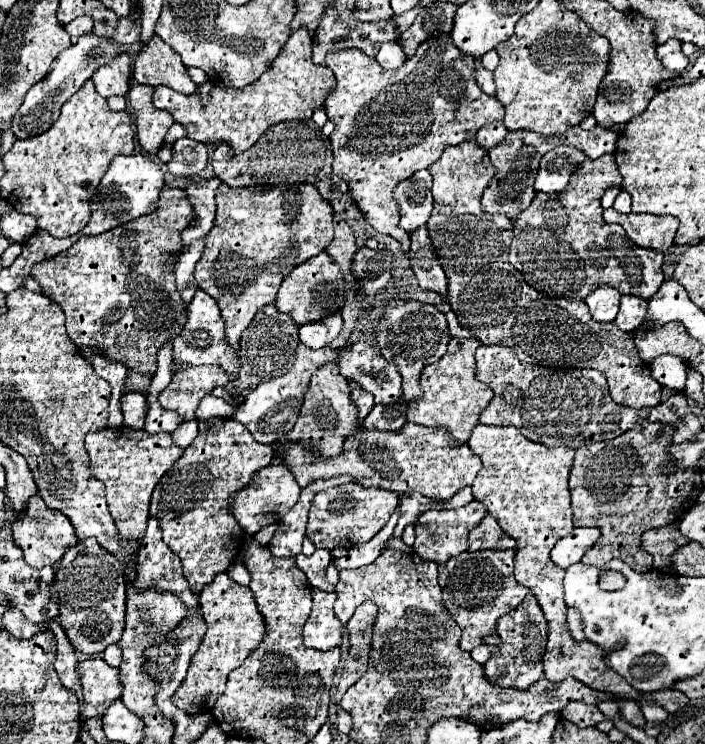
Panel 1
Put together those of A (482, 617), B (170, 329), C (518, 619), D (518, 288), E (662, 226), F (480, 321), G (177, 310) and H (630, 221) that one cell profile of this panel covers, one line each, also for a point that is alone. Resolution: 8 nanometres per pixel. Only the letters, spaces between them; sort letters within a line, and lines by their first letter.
A
B G
C
D F
E H

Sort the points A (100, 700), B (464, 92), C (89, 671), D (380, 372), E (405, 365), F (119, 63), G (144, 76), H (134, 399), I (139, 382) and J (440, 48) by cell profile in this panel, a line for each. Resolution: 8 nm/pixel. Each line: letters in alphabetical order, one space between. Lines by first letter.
A C
B J
D
E
F
G
H
I

